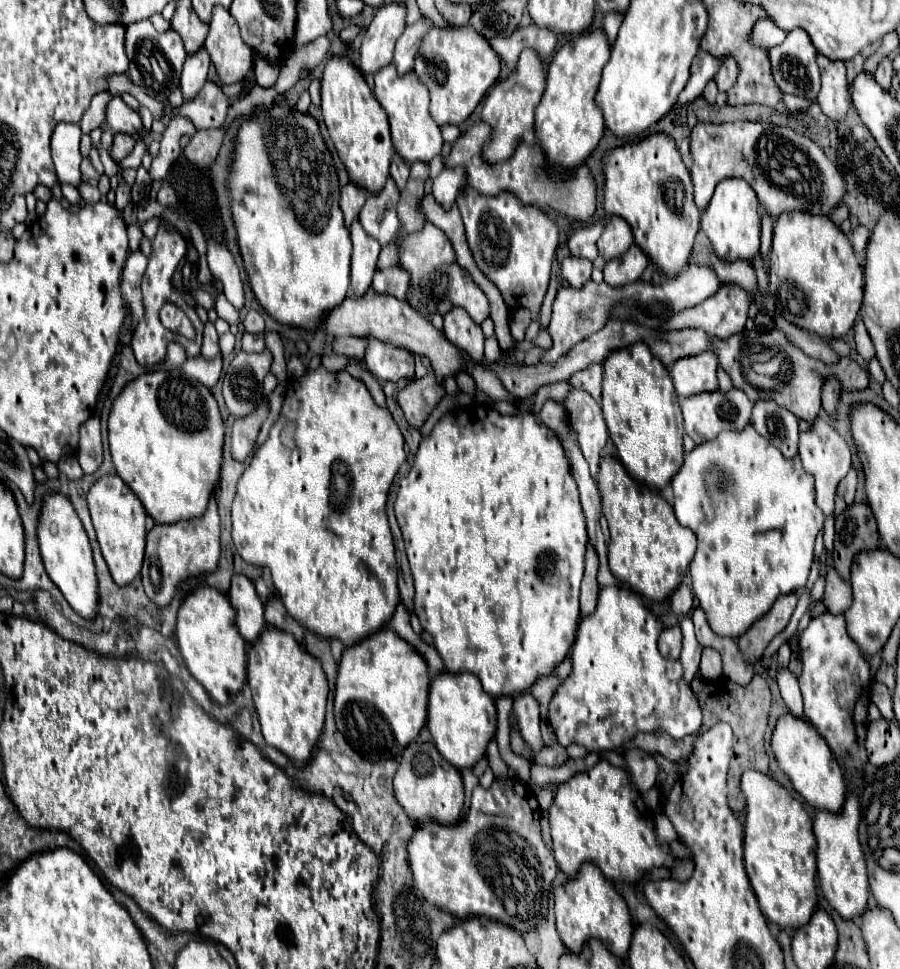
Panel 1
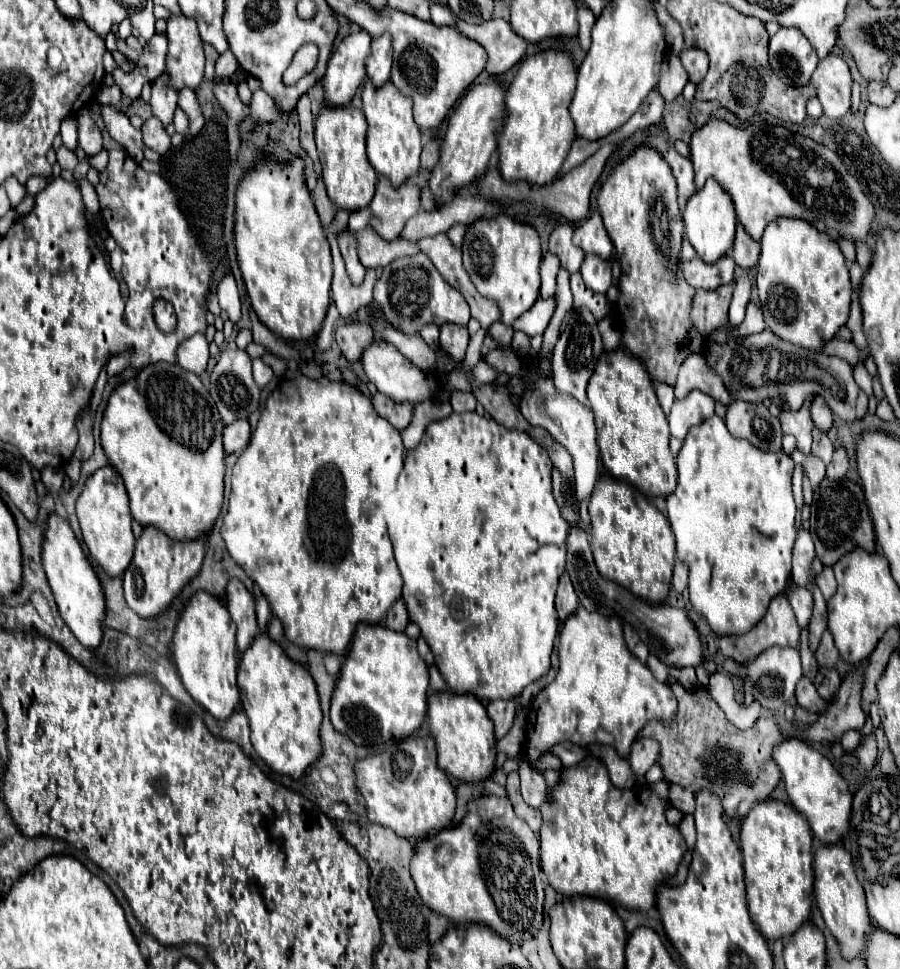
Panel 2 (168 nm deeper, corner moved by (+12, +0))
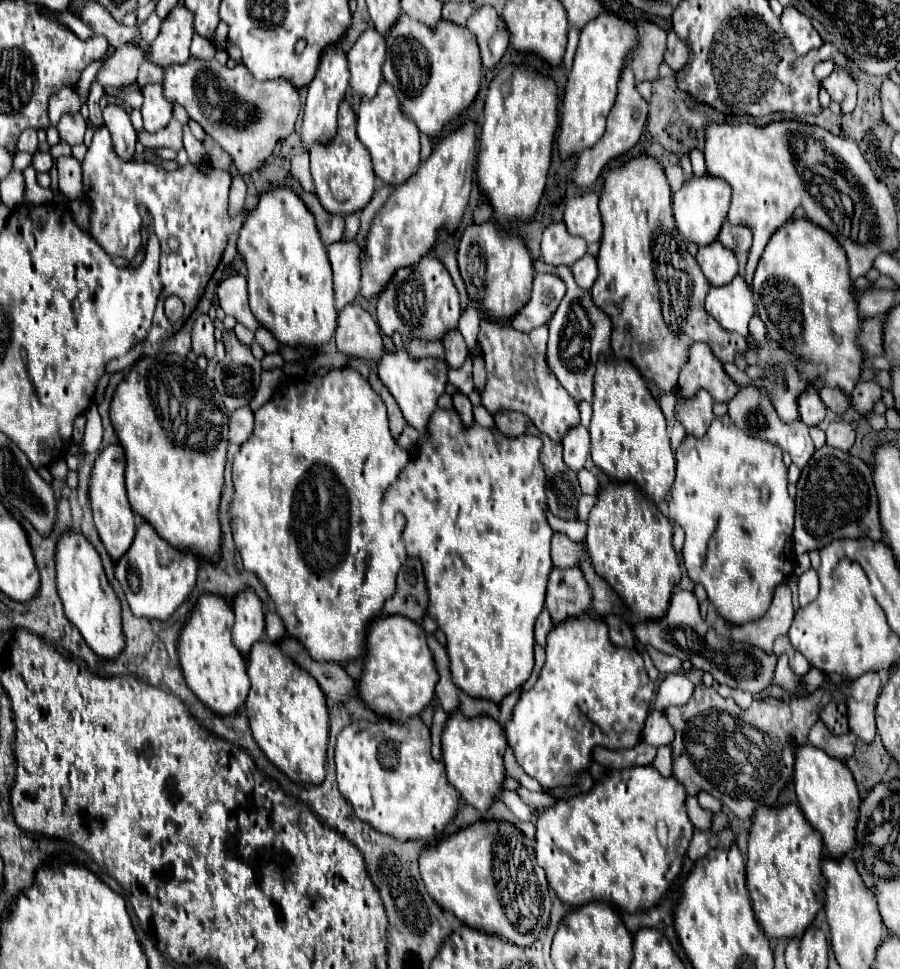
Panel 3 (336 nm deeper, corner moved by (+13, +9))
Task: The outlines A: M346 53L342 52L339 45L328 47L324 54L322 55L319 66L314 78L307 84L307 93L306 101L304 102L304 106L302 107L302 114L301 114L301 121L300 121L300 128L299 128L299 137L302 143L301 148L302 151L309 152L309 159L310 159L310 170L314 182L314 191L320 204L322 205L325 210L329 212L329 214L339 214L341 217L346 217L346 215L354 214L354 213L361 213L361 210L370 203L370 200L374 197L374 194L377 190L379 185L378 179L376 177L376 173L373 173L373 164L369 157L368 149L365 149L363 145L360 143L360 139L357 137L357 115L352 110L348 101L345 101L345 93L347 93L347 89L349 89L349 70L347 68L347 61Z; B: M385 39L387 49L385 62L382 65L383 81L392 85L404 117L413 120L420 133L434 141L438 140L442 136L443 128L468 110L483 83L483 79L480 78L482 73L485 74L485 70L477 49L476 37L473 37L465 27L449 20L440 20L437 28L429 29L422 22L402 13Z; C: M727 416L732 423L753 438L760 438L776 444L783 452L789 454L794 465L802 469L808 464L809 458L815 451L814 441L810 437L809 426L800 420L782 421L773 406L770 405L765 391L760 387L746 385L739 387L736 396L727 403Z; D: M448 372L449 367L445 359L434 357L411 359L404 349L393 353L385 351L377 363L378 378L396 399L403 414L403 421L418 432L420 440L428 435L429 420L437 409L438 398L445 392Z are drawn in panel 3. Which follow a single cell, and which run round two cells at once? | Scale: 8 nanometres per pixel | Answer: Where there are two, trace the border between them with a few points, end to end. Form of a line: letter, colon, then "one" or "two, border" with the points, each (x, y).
A: two, border (344, 100), (338, 105), (336, 132), (333, 138), (324, 144), (316, 143), (309, 151)
B: one
C: one
D: one

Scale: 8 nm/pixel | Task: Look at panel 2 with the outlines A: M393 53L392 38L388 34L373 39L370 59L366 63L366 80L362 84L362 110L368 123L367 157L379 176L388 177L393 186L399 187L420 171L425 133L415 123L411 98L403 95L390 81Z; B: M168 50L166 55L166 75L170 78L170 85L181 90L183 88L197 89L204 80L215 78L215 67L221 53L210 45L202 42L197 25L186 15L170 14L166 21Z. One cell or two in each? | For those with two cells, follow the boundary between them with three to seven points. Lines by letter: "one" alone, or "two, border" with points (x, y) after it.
A: two, border (366, 78), (369, 78), (377, 86), (389, 80)
B: two, border (202, 42), (201, 46), (205, 60), (204, 79)

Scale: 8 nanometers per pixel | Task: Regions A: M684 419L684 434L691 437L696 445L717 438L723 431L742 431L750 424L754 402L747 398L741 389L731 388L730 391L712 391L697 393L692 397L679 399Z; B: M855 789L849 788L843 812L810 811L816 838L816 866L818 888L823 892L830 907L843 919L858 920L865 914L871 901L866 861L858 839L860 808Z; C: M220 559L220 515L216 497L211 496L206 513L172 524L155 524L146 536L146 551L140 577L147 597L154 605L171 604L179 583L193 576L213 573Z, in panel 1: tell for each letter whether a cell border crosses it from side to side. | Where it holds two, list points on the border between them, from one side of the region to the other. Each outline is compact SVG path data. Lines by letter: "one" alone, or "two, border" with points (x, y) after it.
A: one
B: one
C: one

